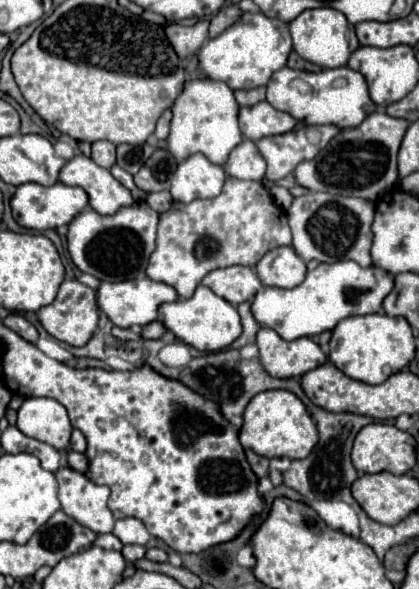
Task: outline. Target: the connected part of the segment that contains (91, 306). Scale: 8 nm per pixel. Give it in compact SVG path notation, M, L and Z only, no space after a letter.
M65 279L60 284L58 296L54 298L52 304L40 308L38 312L38 320L44 326L44 330L48 334L52 334L54 338L70 344L70 346L84 346L90 336L94 334L96 326L98 326L98 306L96 306L96 292L88 286L84 286L78 279Z

